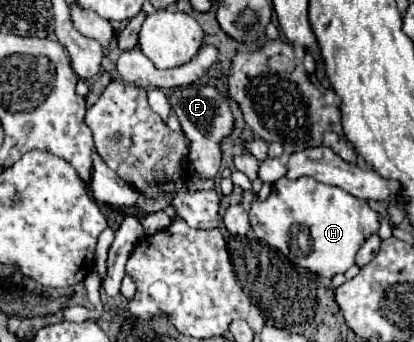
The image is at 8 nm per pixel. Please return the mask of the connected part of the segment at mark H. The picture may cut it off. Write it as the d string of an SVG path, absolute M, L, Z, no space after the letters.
M310 176L296 180L280 178L274 182L266 200L252 198L252 230L258 240L278 248L292 264L312 270L318 276L332 278L354 266L354 256L370 232L378 230L380 214L366 200L358 200L338 186L316 182Z

